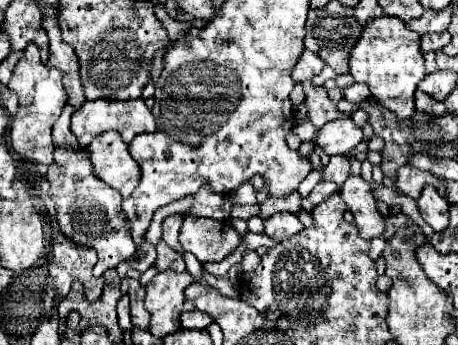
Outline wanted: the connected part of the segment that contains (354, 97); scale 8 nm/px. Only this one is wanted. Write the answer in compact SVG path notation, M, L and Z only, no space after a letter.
M353 83L351 87L345 87L343 89L343 97L349 103L359 103L359 101L363 101L363 99L369 97L369 87L363 85L363 83Z

